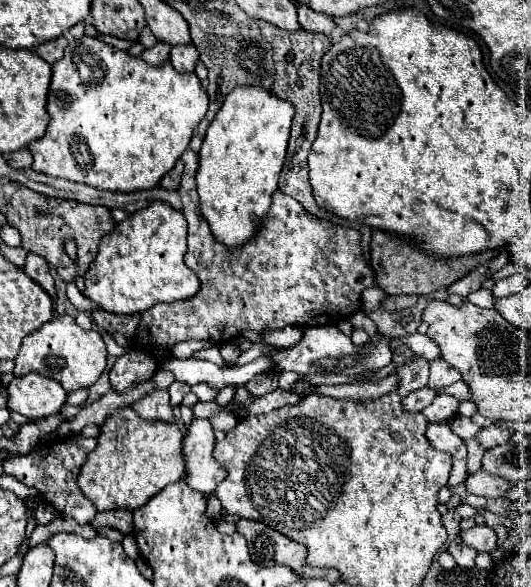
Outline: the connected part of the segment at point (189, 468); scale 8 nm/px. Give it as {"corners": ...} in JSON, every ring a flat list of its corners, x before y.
{"corners":[[194,419,182,441,184,483,202,495,212,495,226,477,226,467,212,455,216,445,208,419]]}

